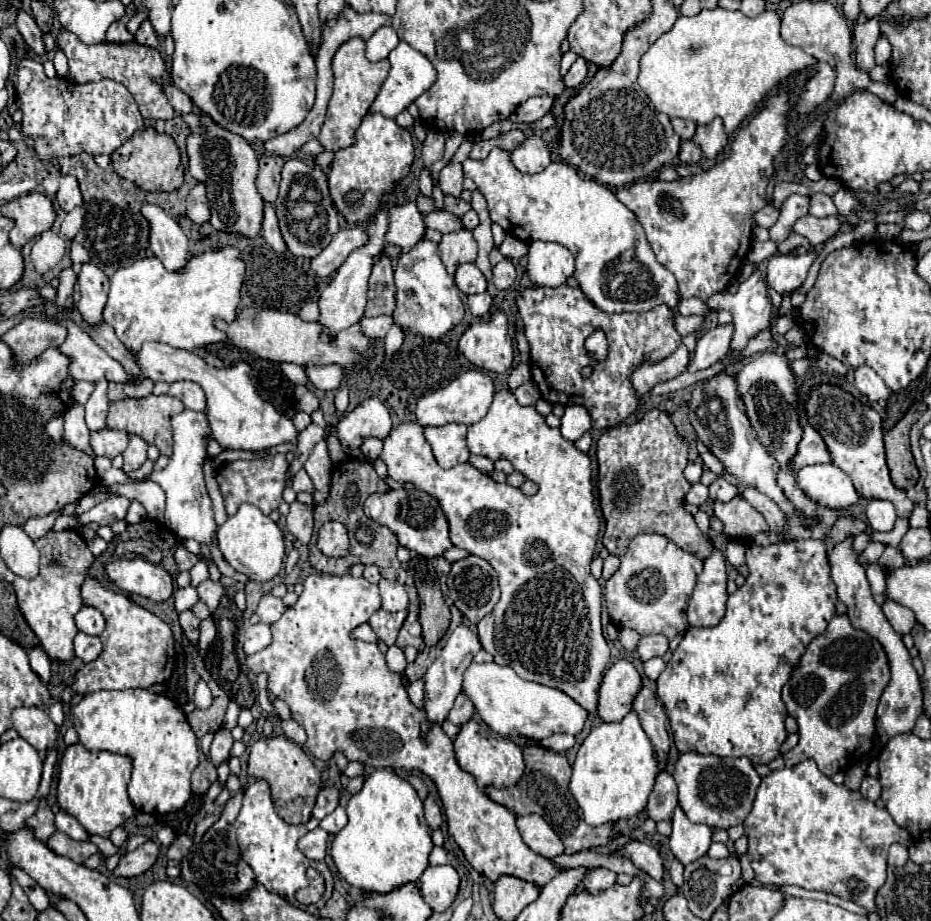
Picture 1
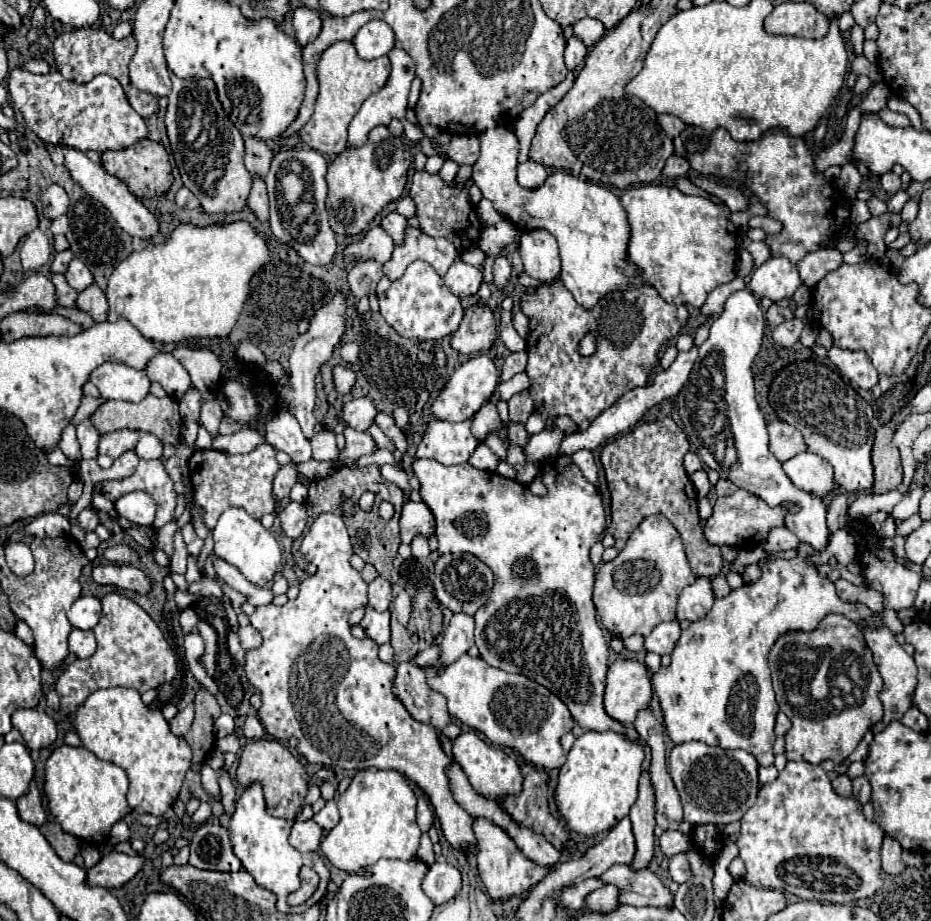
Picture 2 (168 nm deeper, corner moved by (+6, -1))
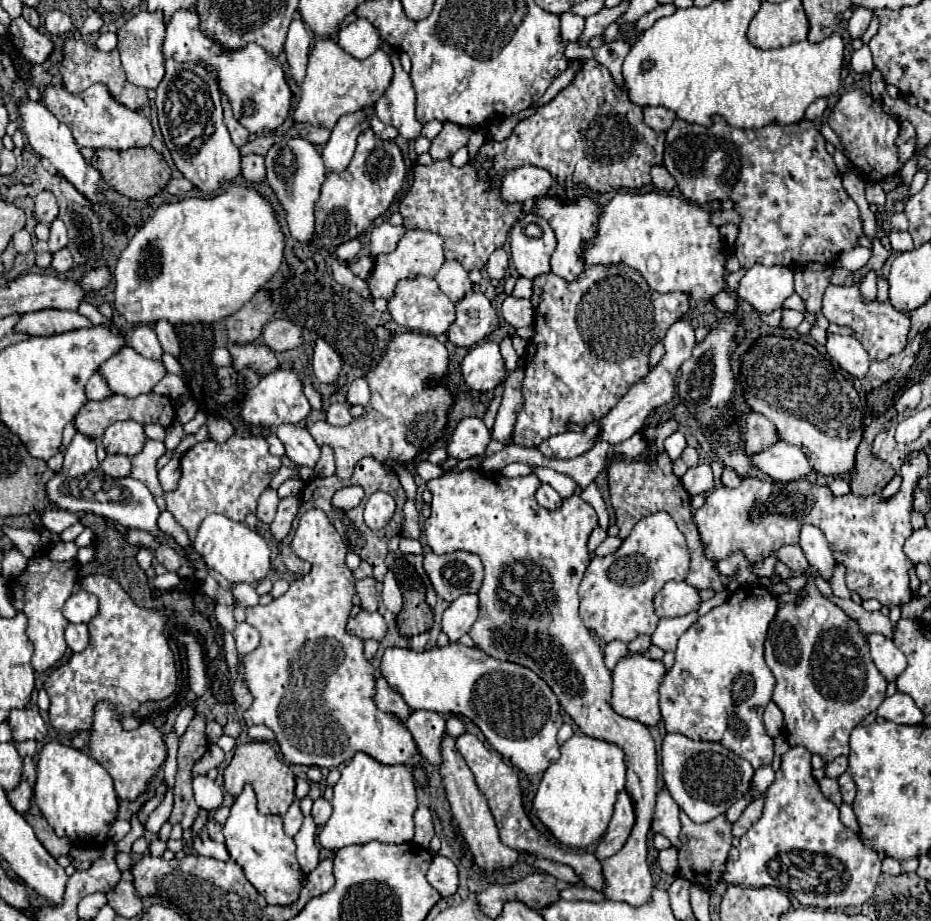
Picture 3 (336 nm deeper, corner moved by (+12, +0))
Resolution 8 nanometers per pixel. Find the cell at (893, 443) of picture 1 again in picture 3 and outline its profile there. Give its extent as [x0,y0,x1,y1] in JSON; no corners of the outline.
[849,414,895,497]

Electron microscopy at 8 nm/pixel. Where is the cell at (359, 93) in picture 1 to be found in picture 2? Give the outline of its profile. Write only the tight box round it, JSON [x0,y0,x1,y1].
[299,42,391,154]

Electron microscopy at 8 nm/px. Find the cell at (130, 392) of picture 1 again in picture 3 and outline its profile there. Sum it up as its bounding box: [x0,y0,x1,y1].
[127,325,161,359]

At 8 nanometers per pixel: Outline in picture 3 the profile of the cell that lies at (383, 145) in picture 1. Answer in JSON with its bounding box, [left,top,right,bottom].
[315,129,407,247]

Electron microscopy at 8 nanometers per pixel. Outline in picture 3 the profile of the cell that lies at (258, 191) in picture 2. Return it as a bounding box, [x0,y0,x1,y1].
[241,155,265,183]

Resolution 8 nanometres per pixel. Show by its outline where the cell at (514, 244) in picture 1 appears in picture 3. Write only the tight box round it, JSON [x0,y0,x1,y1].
[501,277,533,327]

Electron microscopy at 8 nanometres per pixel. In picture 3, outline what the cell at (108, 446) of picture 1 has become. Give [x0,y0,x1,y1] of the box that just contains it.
[101,421,147,457]

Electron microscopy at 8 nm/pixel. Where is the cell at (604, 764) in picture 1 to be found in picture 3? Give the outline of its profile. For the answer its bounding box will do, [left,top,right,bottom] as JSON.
[533,735,625,849]

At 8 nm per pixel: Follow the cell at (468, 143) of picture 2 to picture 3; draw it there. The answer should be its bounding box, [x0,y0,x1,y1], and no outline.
[429,123,467,161]

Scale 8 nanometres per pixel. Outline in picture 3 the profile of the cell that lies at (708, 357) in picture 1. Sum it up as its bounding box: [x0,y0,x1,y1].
[537,421,599,459]

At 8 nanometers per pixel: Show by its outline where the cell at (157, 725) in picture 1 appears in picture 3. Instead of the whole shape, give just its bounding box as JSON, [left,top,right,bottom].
[89,703,167,799]

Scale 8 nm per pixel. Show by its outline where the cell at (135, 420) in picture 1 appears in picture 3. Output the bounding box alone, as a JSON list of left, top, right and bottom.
[75,393,175,439]

